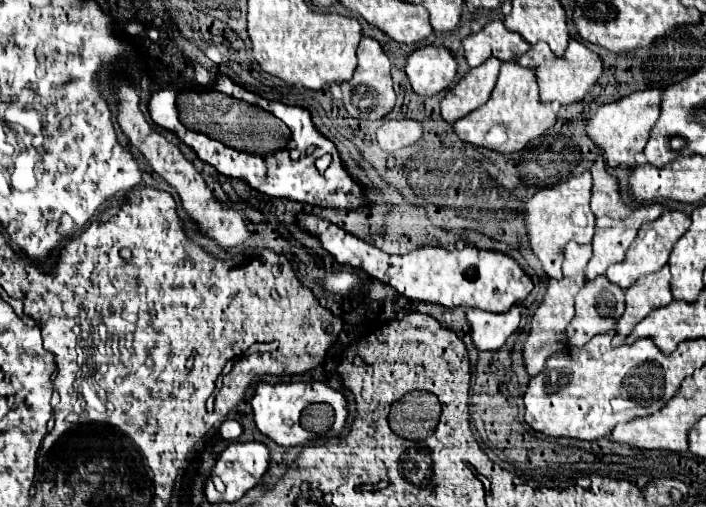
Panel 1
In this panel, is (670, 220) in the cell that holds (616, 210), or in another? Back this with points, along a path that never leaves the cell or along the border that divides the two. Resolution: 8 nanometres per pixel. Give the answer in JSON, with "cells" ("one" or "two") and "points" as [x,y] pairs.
{"cells":"two","points":[[605,275],[606,270],[610,266],[624,260],[626,252],[637,238],[640,228],[645,223],[657,220],[667,208]]}

